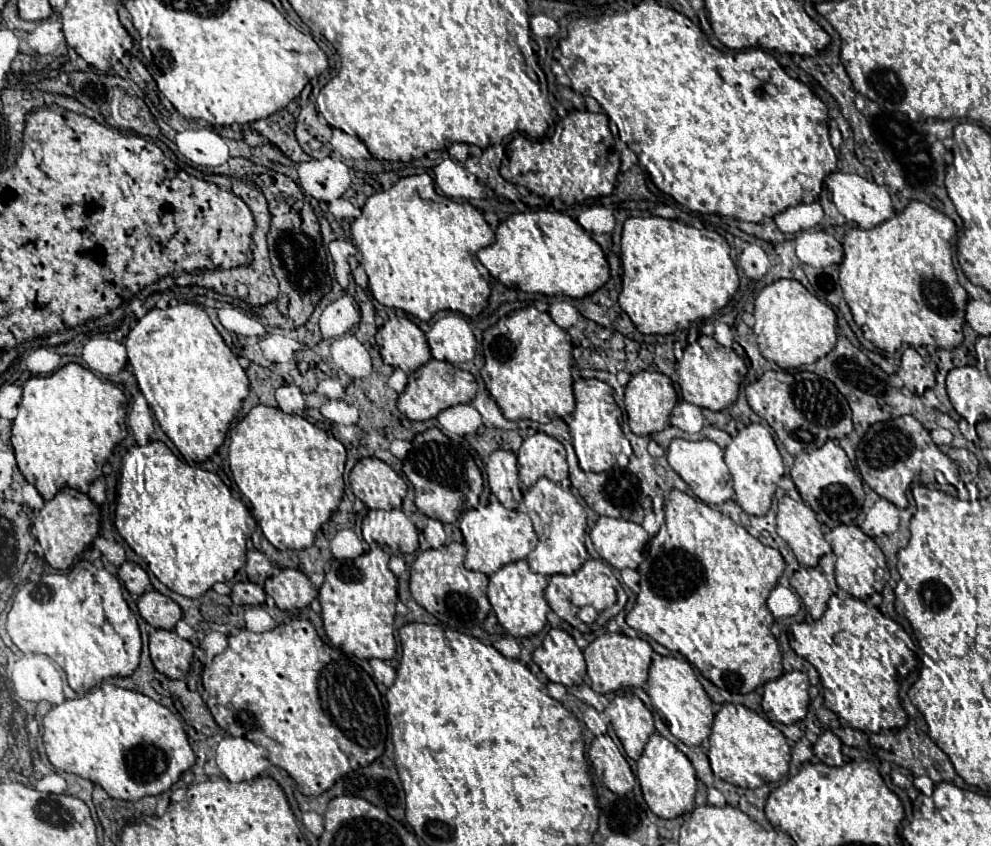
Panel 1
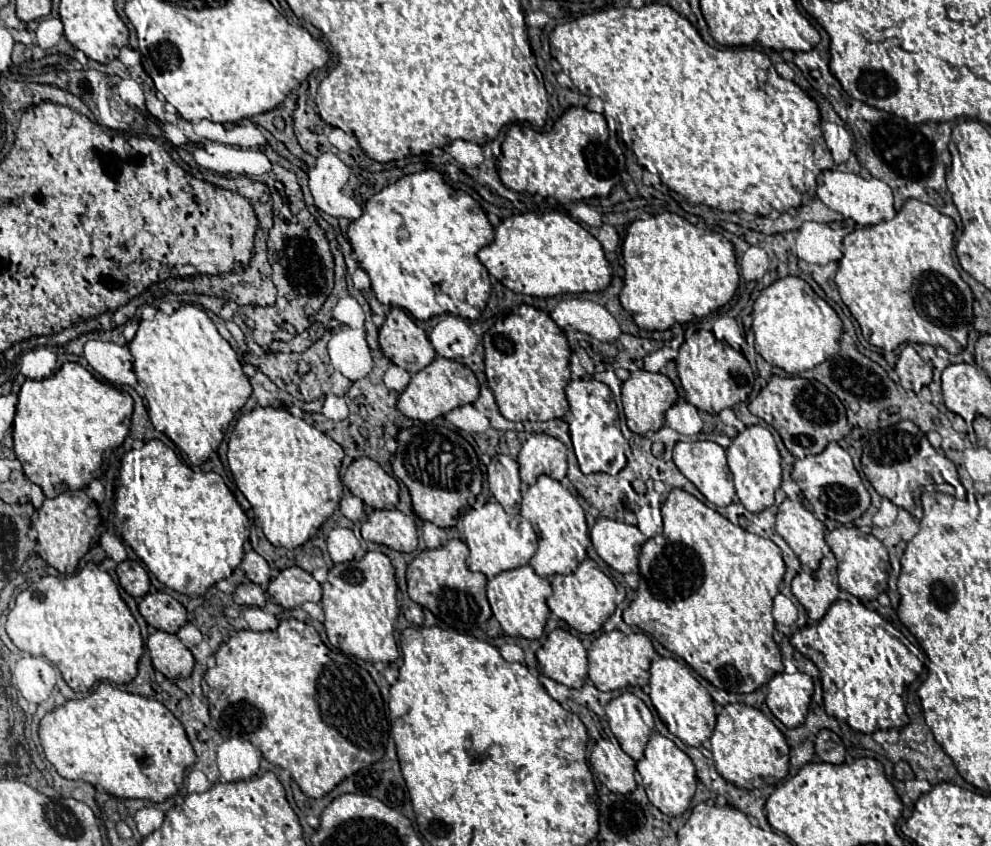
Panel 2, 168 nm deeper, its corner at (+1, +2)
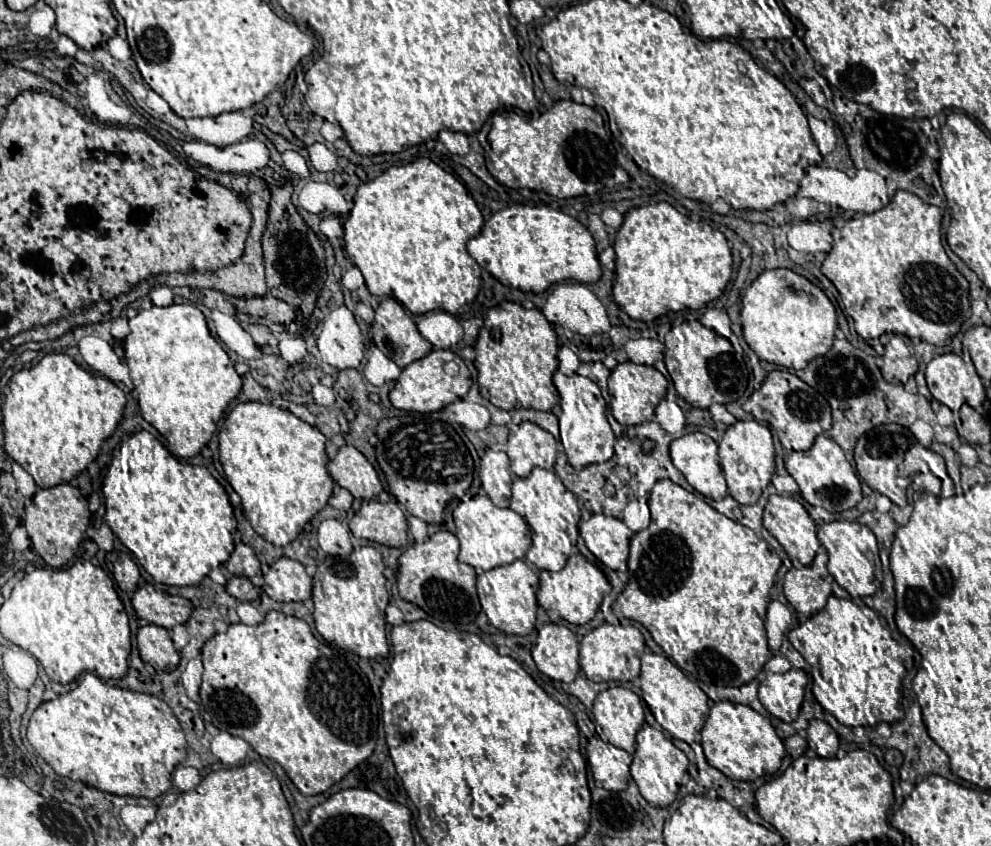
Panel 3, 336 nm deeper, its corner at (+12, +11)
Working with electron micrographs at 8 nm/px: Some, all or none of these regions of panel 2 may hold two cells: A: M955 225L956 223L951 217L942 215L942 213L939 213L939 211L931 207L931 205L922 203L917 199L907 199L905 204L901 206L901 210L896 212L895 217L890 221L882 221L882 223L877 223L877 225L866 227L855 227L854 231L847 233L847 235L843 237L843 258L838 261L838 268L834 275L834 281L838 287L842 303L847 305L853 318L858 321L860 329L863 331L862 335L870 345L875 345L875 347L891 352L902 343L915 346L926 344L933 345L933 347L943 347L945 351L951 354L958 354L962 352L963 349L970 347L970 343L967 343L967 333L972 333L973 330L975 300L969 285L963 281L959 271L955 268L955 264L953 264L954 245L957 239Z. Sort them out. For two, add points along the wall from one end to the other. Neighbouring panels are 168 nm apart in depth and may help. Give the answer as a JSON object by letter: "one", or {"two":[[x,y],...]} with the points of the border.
{"A":"one"}

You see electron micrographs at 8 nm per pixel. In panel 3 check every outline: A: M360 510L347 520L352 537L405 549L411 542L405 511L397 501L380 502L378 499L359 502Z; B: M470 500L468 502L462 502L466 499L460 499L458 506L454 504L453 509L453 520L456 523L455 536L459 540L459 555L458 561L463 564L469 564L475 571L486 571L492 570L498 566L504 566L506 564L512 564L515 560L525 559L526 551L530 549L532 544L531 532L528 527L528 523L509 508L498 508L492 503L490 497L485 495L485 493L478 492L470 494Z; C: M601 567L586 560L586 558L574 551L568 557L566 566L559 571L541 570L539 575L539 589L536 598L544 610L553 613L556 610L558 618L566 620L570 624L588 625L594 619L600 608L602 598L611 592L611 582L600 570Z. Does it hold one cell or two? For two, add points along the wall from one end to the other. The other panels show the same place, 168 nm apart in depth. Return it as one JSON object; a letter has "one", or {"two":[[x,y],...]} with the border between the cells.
{"A":"one","B":"one","C":"one"}

